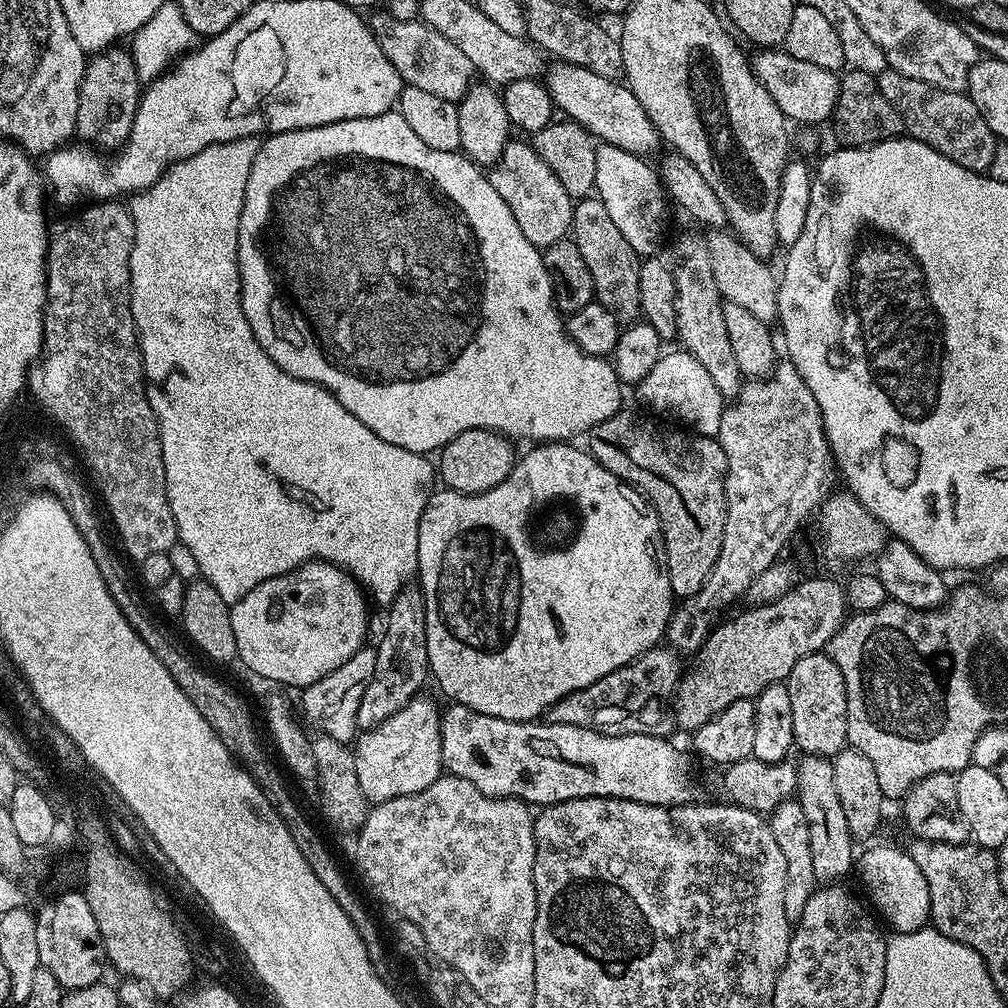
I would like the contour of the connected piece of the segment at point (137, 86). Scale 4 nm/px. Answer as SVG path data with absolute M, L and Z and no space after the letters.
M120 47L105 48L103 52L95 53L84 65L78 98L76 136L85 145L97 150L119 150L127 144L140 105L142 82L138 78L134 58L127 47Z

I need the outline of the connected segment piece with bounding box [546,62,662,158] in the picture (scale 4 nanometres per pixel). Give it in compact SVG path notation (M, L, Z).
M556 62L547 69L546 83L552 96L552 103L560 108L567 119L581 124L597 141L613 144L629 151L630 154L643 158L651 157L656 147L661 147L660 132L650 122L642 102L634 98L627 83L620 80L602 78L602 74L594 74L594 70L586 70L582 66Z

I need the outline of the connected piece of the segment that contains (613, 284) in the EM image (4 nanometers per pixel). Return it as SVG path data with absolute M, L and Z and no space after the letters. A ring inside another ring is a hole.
M585 198L575 201L570 239L578 246L582 259L586 261L586 268L590 270L592 290L598 303L609 308L621 322L635 321L641 315L638 274L642 260L626 242L625 235L618 230L600 199Z

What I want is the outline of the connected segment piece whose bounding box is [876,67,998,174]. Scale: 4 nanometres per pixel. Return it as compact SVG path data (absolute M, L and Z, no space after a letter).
M889 67L876 77L876 85L882 98L898 110L904 132L911 139L938 150L938 154L958 162L958 166L966 166L966 170L971 172L984 174L991 169L998 137L992 133L990 126L986 126L986 118L967 94L935 88L918 78L906 78L906 74L898 74Z

